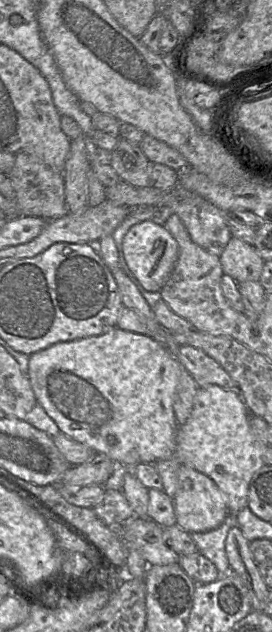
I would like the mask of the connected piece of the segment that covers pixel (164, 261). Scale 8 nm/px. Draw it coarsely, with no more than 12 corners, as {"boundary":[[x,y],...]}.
{"boundary":[[158,221],[130,228],[126,263],[149,292],[160,292],[179,256]]}

